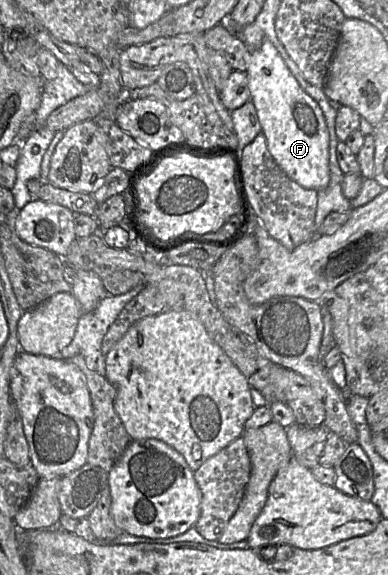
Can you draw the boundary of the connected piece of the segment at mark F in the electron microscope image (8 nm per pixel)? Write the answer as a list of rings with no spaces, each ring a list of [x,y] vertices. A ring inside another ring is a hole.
[[[265,40],[262,45],[256,49],[251,50],[251,62],[246,69],[246,73],[248,76],[248,87],[250,90],[250,100],[253,102],[257,116],[261,125],[262,133],[266,137],[267,141],[267,148],[271,153],[272,157],[274,158],[275,162],[281,168],[281,170],[292,180],[298,183],[300,186],[306,189],[313,189],[313,190],[321,190],[327,187],[330,181],[330,171],[329,171],[329,133],[326,127],[325,119],[323,116],[323,112],[318,105],[318,103],[309,95],[307,94],[303,88],[300,86],[297,79],[289,70],[288,66],[286,65],[285,61],[283,60],[282,56],[278,52],[277,48],[268,40]]]

